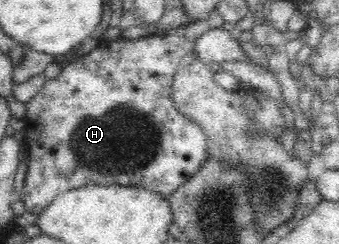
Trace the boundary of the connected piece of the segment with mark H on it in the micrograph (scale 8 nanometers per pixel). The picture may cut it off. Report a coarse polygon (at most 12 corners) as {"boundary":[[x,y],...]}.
{"boundary":[[179,32],[102,41],[26,103],[25,212],[89,184],[167,198],[205,133]]}

